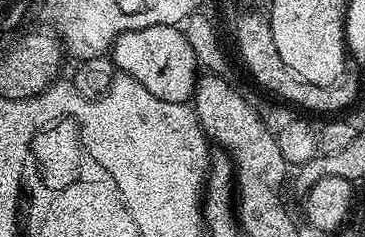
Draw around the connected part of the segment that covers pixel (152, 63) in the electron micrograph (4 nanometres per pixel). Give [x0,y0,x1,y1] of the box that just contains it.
[111,25,199,103]

